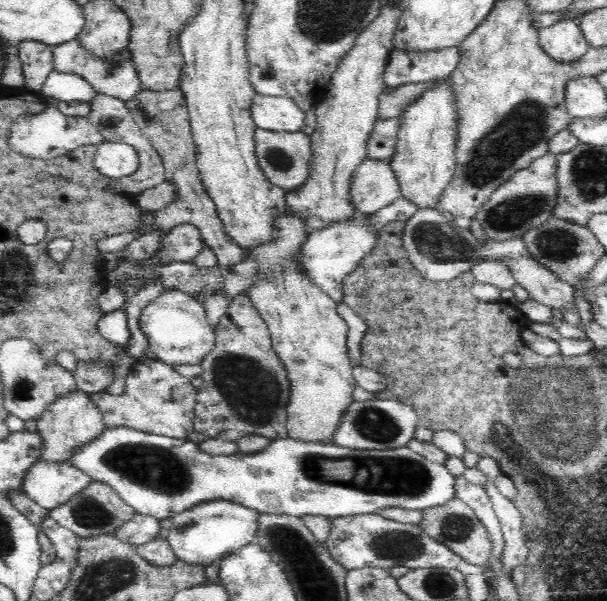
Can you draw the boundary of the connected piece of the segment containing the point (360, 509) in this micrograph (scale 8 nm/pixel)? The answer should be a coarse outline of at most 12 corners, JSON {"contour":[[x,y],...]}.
{"contour":[[117,426],[68,461],[158,521],[214,501],[334,519],[456,498],[407,446],[213,455]]}

